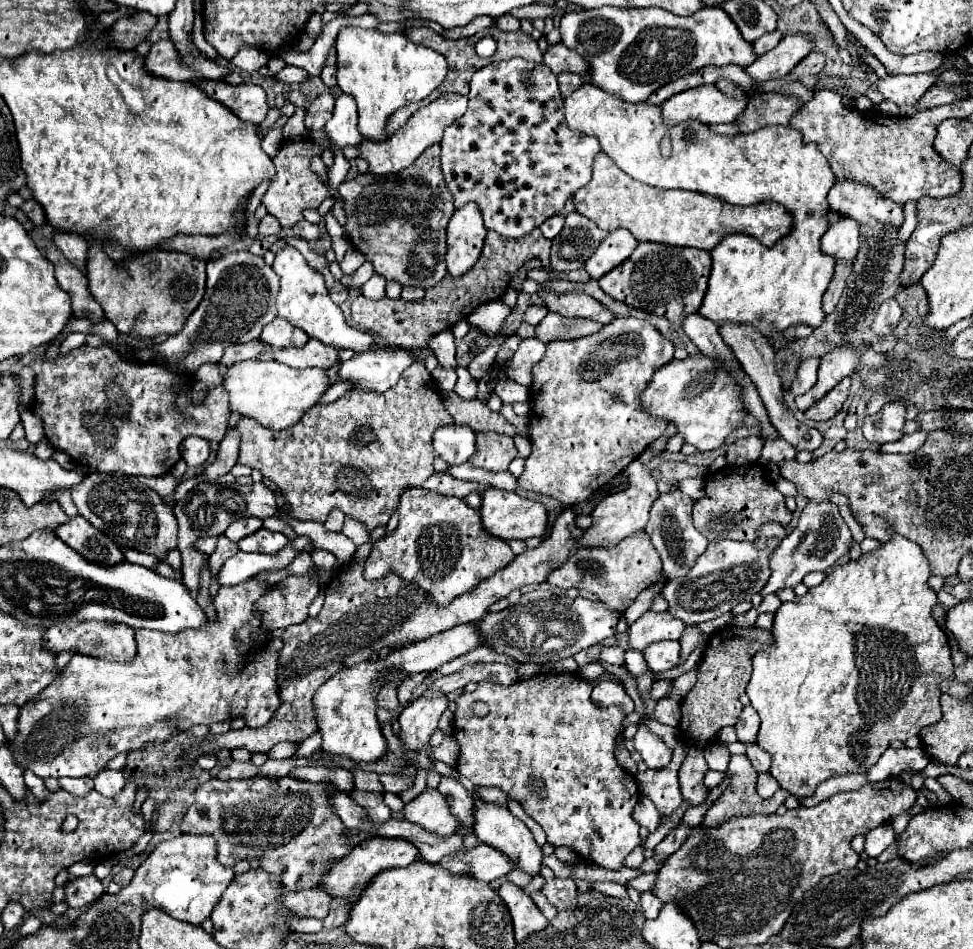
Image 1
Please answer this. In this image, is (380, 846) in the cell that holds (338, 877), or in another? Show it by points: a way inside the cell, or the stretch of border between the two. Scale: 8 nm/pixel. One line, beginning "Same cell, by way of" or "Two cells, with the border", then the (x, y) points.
Same cell, by way of (358, 857)

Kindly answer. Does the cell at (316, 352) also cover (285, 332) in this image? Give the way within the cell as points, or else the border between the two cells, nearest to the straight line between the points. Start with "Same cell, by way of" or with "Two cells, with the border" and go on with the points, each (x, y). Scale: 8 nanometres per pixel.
Two cells, with the border (260, 341), (269, 343), (270, 345), (274, 345), (274, 347), (288, 348), (305, 345), (309, 341), (309, 338)

